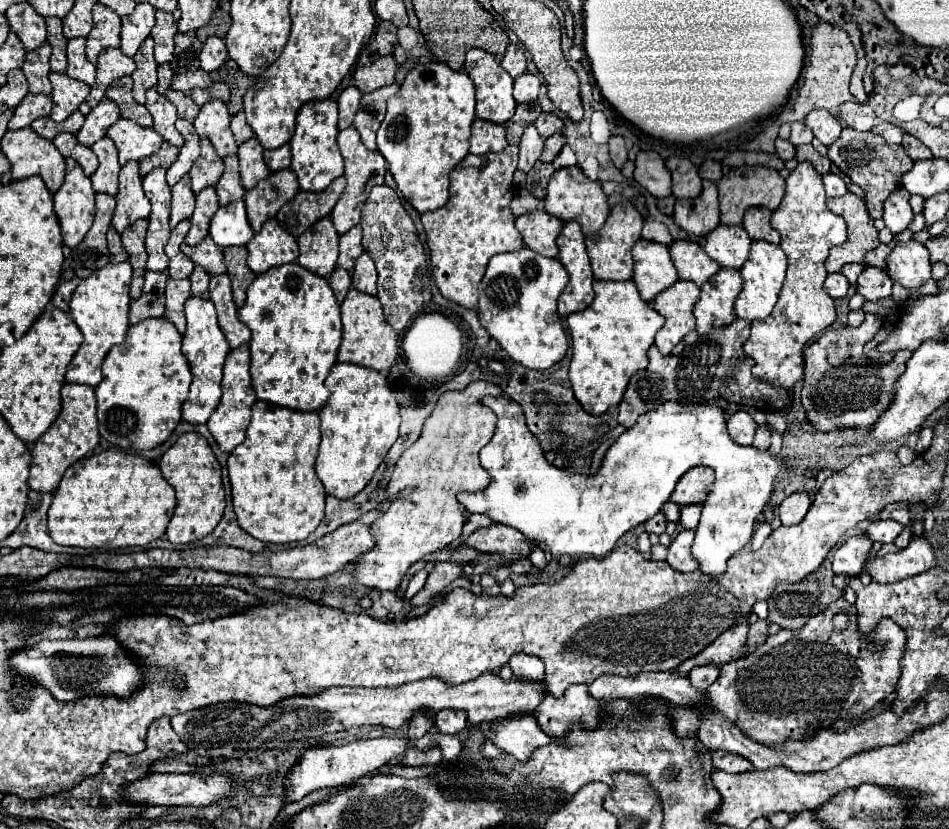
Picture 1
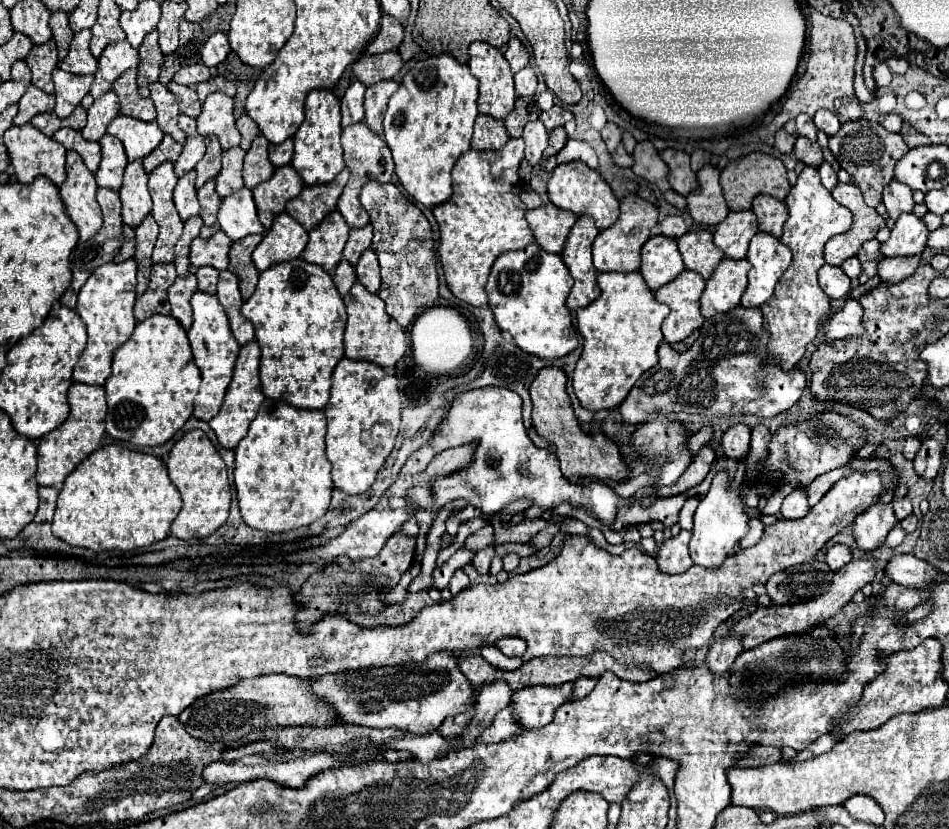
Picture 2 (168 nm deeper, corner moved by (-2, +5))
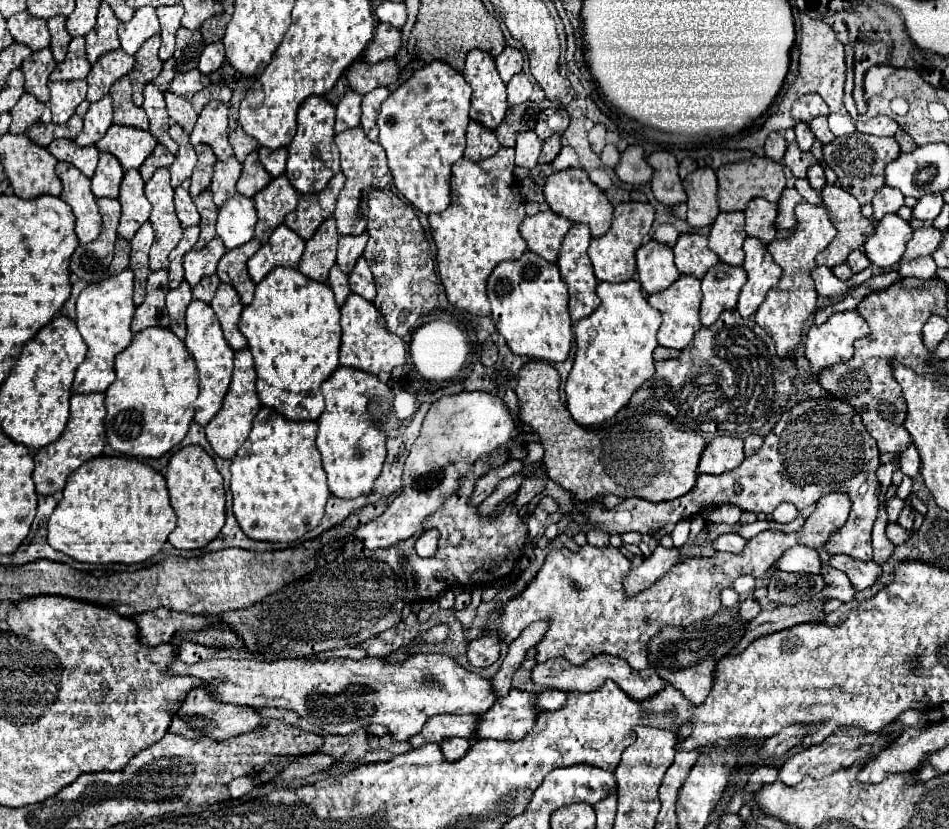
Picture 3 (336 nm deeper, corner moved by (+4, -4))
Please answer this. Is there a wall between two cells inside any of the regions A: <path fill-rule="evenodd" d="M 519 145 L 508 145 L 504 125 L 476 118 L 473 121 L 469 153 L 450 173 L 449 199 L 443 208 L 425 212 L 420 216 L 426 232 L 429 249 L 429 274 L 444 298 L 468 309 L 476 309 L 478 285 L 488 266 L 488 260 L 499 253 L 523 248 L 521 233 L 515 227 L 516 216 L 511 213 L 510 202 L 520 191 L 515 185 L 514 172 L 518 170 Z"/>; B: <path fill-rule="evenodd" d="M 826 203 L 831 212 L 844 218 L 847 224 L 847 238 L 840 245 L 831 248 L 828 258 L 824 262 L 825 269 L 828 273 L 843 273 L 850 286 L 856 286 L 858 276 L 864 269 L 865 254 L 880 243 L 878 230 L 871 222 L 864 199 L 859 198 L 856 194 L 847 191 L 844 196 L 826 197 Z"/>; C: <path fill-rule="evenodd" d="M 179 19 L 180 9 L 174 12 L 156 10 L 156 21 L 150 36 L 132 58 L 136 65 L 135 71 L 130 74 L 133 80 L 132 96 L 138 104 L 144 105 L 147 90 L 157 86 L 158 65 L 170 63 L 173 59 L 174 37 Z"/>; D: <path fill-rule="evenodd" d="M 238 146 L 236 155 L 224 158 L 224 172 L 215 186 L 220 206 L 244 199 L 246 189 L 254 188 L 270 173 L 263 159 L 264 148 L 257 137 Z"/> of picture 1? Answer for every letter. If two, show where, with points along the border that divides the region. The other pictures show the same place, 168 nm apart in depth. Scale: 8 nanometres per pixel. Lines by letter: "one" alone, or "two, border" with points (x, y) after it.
A: two, border (507, 144), (498, 152), (489, 151), (484, 154), (469, 153)
B: two, border (862, 264), (857, 262), (846, 263), (840, 269), (841, 272)
C: two, border (150, 34), (153, 41), (154, 62), (157, 65)
D: two, border (236, 155), (239, 164), (239, 179), (246, 188)

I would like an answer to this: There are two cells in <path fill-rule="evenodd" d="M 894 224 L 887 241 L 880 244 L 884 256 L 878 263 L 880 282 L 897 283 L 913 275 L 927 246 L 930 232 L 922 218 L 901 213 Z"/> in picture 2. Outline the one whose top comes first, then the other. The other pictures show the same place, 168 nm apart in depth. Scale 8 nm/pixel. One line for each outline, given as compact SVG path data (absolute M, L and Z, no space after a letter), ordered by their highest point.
M901 213L894 224L887 241L880 244L884 257L916 256L925 250L930 232L922 218Z
M922 253L916 256L899 256L895 258L884 257L878 263L878 275L880 282L897 283L910 277L919 267Z

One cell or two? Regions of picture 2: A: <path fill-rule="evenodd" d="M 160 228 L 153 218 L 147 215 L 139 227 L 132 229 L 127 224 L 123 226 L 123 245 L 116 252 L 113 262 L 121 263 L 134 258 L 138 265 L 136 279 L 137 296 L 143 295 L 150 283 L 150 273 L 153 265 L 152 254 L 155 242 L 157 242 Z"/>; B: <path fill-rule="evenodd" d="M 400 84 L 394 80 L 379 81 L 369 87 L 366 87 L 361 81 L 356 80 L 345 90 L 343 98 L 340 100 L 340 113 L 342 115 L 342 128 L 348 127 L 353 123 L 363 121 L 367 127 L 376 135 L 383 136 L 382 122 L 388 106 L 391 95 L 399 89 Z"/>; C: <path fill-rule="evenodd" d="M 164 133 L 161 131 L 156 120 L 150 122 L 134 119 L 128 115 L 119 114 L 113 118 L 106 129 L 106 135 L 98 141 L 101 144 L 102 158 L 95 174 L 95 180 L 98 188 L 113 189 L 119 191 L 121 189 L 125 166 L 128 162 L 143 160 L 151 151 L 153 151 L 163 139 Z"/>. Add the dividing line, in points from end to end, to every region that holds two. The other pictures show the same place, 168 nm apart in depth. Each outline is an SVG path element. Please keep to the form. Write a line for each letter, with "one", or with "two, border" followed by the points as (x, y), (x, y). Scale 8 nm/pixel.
A: two, border (134, 229), (135, 243), (134, 257)
B: two, border (366, 87), (363, 95), (363, 120)
C: two, border (106, 134), (114, 136), (121, 143), (128, 161)

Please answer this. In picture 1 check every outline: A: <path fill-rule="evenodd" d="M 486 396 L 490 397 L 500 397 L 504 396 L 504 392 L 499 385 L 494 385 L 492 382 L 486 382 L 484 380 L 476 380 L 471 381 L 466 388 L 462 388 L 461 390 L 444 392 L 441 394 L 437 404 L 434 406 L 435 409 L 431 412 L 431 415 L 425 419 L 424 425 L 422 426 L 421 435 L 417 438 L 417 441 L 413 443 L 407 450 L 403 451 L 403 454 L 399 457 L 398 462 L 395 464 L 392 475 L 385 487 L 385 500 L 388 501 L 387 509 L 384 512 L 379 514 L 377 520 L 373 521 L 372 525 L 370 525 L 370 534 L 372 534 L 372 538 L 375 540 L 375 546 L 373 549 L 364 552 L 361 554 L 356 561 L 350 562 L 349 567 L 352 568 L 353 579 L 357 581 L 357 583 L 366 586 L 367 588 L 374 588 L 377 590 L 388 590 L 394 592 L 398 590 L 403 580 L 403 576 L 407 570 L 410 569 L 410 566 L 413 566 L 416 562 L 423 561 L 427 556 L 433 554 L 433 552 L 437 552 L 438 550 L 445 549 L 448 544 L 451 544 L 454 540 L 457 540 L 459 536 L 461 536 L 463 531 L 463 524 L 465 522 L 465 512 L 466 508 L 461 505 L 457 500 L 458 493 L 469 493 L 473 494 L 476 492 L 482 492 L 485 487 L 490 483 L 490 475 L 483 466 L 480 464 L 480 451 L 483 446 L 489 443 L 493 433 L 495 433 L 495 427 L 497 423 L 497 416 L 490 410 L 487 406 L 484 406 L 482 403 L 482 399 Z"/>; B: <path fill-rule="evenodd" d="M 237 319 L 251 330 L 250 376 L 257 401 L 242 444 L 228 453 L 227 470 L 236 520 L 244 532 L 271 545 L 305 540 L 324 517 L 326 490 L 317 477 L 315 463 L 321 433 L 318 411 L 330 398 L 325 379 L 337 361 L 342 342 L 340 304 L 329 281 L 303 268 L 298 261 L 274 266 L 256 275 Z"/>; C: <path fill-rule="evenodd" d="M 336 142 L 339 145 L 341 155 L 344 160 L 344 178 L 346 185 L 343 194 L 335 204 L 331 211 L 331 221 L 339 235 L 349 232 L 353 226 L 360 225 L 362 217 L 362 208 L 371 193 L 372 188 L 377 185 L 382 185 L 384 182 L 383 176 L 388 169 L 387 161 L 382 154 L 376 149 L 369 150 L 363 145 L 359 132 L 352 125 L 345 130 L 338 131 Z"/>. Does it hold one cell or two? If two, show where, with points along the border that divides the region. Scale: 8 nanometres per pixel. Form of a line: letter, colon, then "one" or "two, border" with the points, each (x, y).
A: one
B: two, border (257, 399), (270, 401), (276, 405), (282, 405), (291, 409), (317, 411)
C: one

